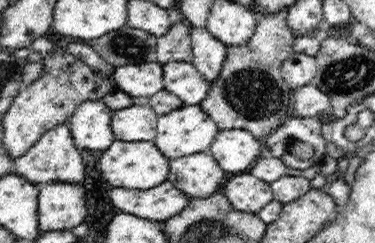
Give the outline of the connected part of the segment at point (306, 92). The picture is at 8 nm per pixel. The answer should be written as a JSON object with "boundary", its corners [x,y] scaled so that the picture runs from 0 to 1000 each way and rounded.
{"boundary":[[[824,342],[779,374],[776,473],[845,481],[851,461],[883,457],[880,403],[851,358]]]}

